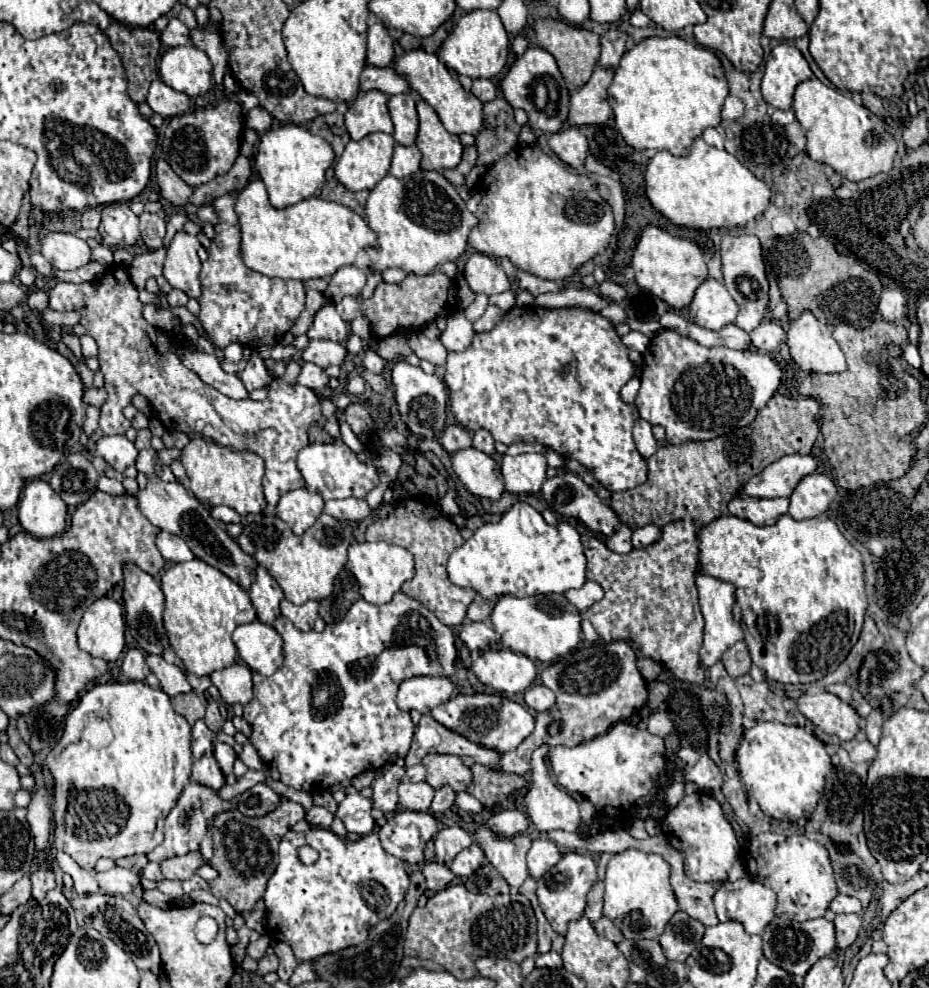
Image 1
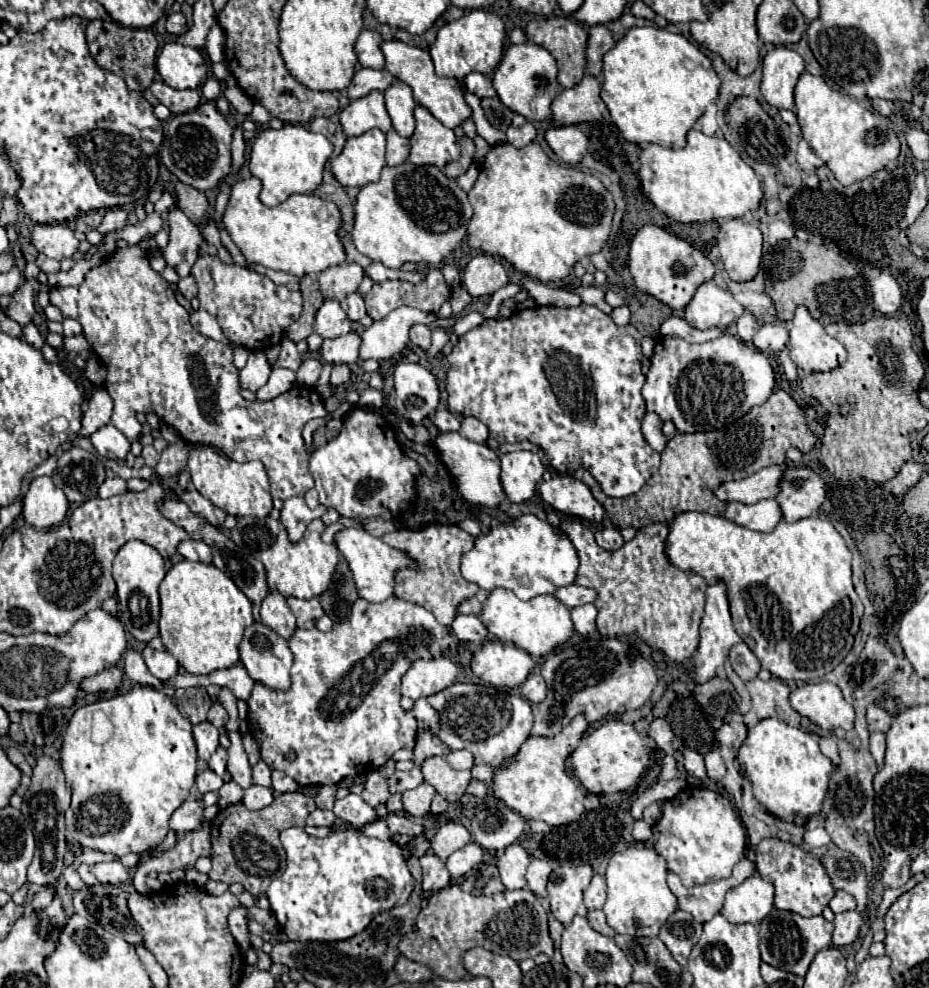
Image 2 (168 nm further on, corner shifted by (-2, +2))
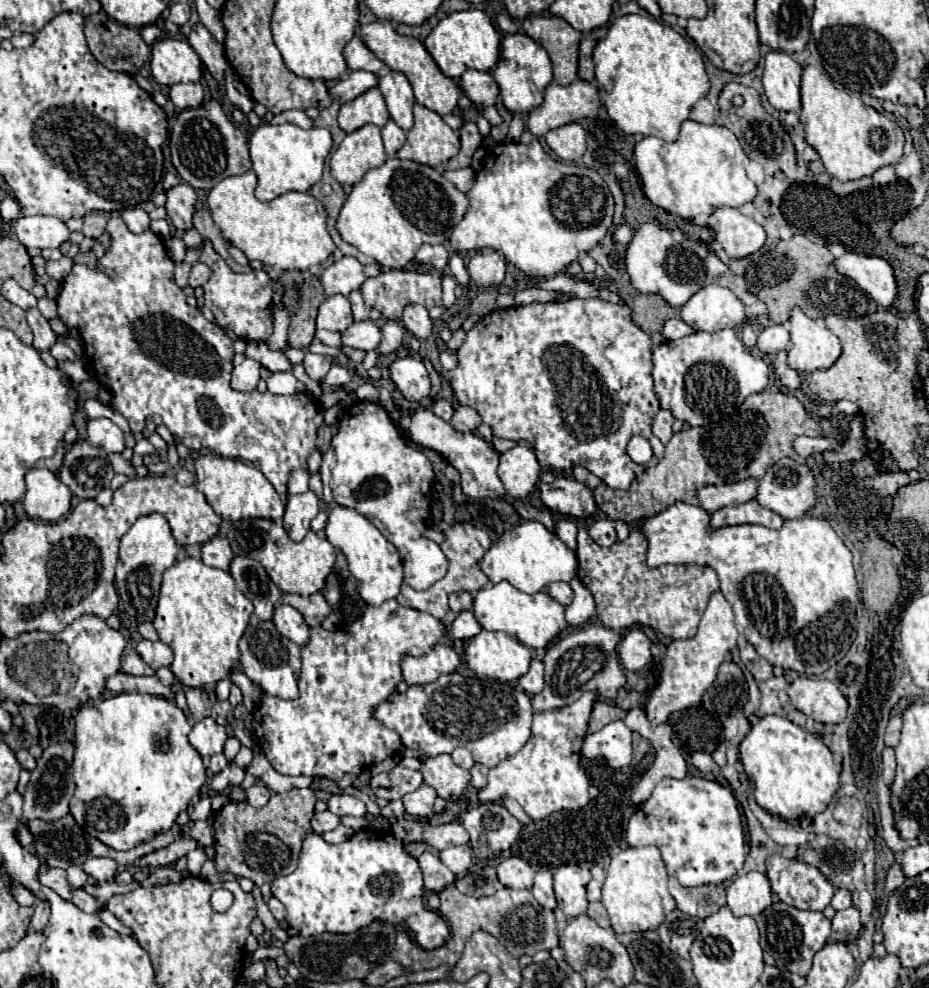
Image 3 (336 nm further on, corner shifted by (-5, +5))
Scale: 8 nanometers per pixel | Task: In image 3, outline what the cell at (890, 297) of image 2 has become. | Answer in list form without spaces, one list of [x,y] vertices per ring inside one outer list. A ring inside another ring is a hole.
[[[848,253],[836,259],[836,267],[842,275],[854,279],[862,291],[866,291],[882,309],[890,309],[898,297],[898,285],[894,269],[882,257],[866,257]]]

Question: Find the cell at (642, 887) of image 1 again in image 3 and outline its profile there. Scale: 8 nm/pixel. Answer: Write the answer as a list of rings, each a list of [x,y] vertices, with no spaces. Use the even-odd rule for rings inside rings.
[[[628,847],[612,857],[606,869],[602,905],[606,907],[612,929],[618,935],[658,929],[662,919],[676,909],[676,901],[668,893],[668,873],[658,847]]]

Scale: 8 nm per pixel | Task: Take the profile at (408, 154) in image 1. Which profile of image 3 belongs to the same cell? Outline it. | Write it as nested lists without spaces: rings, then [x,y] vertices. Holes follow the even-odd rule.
[[[390,119],[384,127],[382,127],[382,139],[384,139],[384,149],[390,157],[396,155],[396,151],[406,143],[406,133]]]

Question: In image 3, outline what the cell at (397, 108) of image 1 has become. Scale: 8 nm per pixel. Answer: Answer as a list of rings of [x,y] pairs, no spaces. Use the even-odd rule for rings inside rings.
[[[390,71],[384,77],[380,77],[378,89],[386,99],[386,107],[392,121],[396,121],[398,127],[408,131],[414,125],[414,119],[412,119],[414,93],[408,79],[398,71]]]

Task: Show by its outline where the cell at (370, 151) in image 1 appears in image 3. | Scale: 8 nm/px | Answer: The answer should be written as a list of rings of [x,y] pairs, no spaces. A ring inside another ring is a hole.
[[[364,125],[346,135],[340,147],[330,157],[330,169],[338,183],[356,185],[366,171],[380,167],[386,161],[382,135],[376,125]]]

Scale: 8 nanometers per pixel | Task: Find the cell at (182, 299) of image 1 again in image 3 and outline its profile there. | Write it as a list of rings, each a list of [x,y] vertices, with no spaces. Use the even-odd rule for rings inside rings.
[[[194,263],[192,269],[190,269],[190,277],[188,277],[188,285],[192,289],[196,287],[202,287],[210,277],[210,269],[204,265],[204,263]]]

